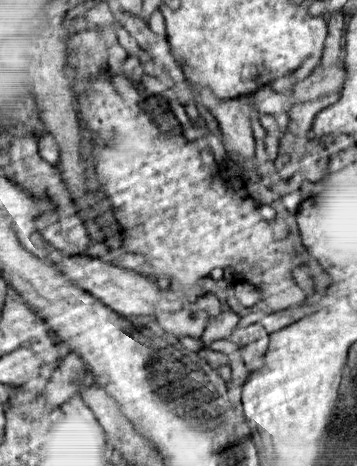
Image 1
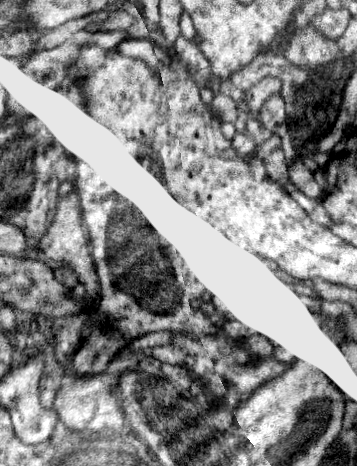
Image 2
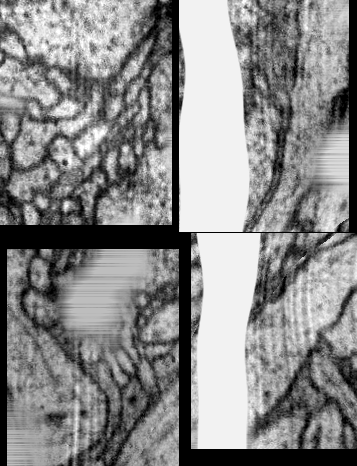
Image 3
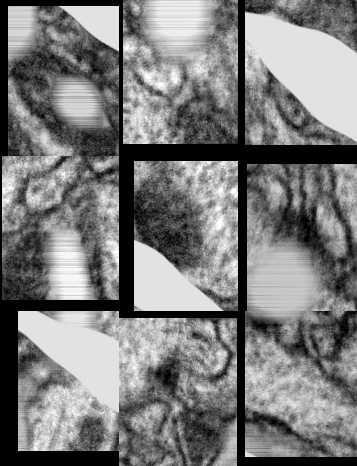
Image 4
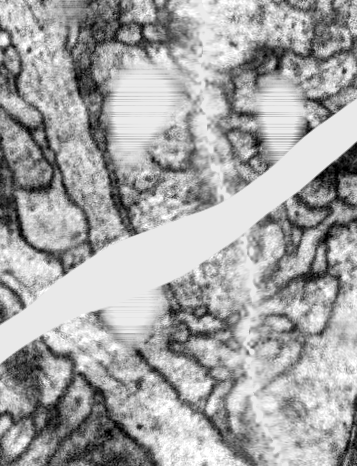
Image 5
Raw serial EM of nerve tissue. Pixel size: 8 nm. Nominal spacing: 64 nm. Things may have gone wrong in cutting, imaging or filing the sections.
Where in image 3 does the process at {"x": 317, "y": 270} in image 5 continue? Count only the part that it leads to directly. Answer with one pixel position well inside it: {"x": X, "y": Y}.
{"x": 40, "y": 270}

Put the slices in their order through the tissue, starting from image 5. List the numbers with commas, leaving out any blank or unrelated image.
5, 3, 1, 4, 2

